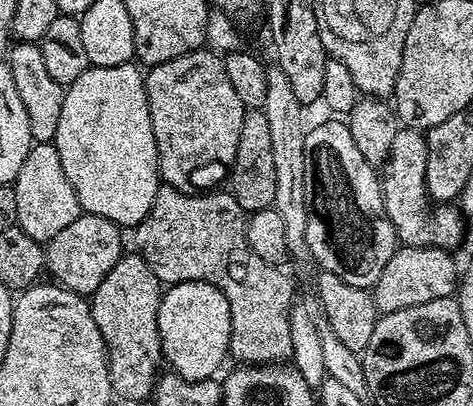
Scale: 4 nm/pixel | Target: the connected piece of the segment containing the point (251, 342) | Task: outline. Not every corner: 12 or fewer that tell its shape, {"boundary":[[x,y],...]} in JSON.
{"boundary":[[161,184],[135,227],[163,284],[231,308],[229,354],[292,359],[293,286],[232,192]]}

